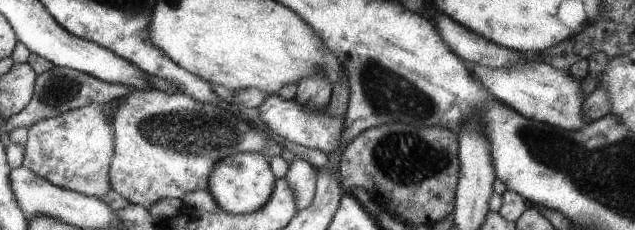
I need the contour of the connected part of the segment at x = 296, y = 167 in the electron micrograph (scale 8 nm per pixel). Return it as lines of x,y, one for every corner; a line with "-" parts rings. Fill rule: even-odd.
294,157
286,173
286,180
290,183
296,198
298,198
298,212
308,208
315,197
316,166
306,162
303,158

